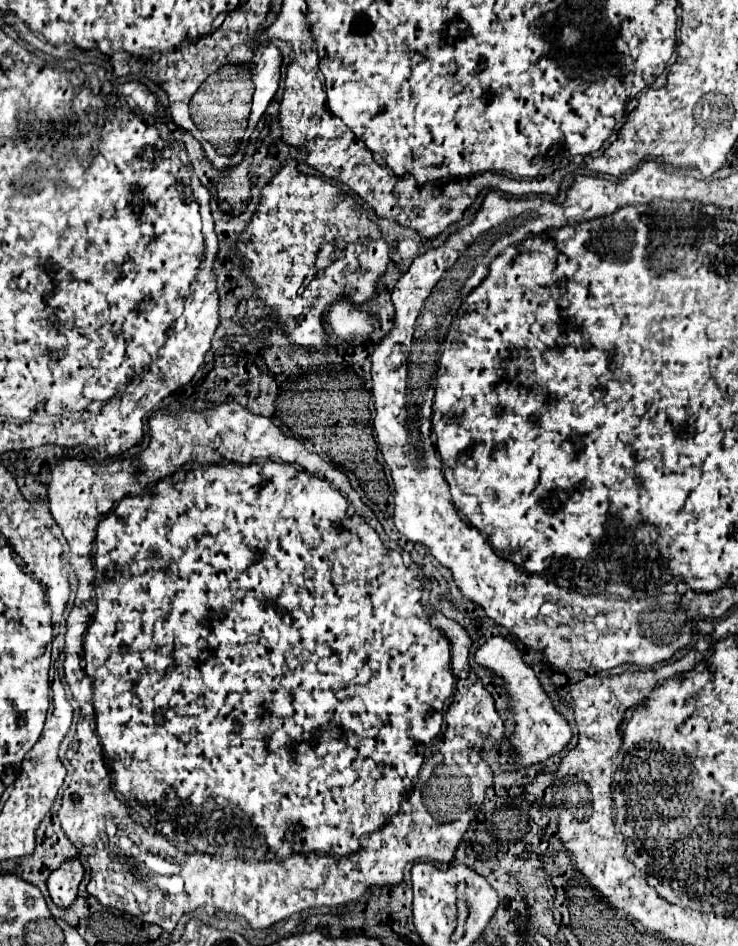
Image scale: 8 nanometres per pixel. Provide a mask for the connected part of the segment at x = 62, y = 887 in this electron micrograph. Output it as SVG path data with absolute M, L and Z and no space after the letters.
M67 860L47 880L49 894L59 908L71 908L77 898L77 886L83 880L83 866L79 860Z

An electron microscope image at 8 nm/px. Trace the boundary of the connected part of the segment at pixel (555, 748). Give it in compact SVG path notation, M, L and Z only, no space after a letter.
M489 638L477 652L475 652L475 662L485 668L489 674L499 676L505 684L505 692L509 696L509 710L515 714L515 730L509 736L509 748L511 748L511 760L507 764L501 764L503 772L517 772L525 770L529 766L535 766L539 762L545 762L553 754L561 752L569 740L573 738L573 728L569 726L567 718L561 716L547 692L541 688L539 678L535 672L521 660L521 654L517 648L501 638Z

